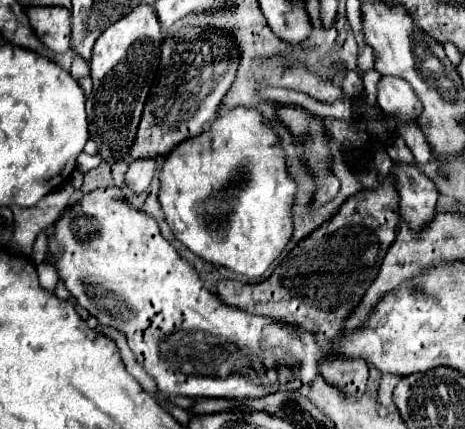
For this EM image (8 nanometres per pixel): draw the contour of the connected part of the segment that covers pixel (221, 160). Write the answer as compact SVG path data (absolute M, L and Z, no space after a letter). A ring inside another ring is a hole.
M238 105L214 119L210 129L200 133L200 137L190 137L176 145L176 149L164 157L160 169L158 201L176 239L194 255L254 279L262 277L274 259L280 257L294 233L292 207L296 203L296 183L288 175L286 155L280 149L278 135L254 107ZM224 201L230 205L230 211L222 209Z

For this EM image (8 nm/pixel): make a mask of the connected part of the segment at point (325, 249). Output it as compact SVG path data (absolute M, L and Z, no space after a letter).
M386 179L376 189L356 193L340 207L334 219L300 241L268 279L260 283L220 281L220 299L248 313L266 315L278 323L308 331L316 337L320 349L328 349L344 331L346 317L360 305L364 293L374 283L382 259L392 239L396 239L400 221L398 199L392 179Z

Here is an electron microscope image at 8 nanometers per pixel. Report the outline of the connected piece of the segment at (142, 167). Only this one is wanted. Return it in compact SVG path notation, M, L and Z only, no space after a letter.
M158 157L134 159L126 173L126 185L134 191L146 191L152 181L152 175L156 171L156 163L158 163Z

